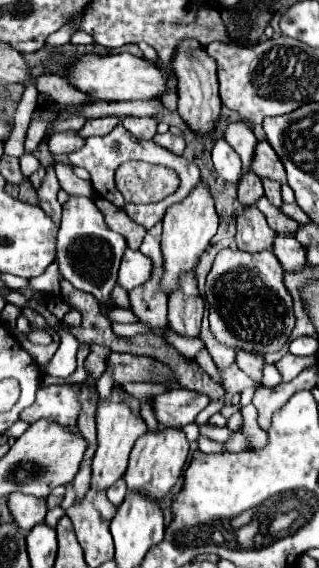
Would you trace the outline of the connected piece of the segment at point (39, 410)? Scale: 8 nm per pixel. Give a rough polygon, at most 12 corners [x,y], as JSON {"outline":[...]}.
{"outline":[[40,387],[36,401],[20,413],[76,425],[76,387]]}

